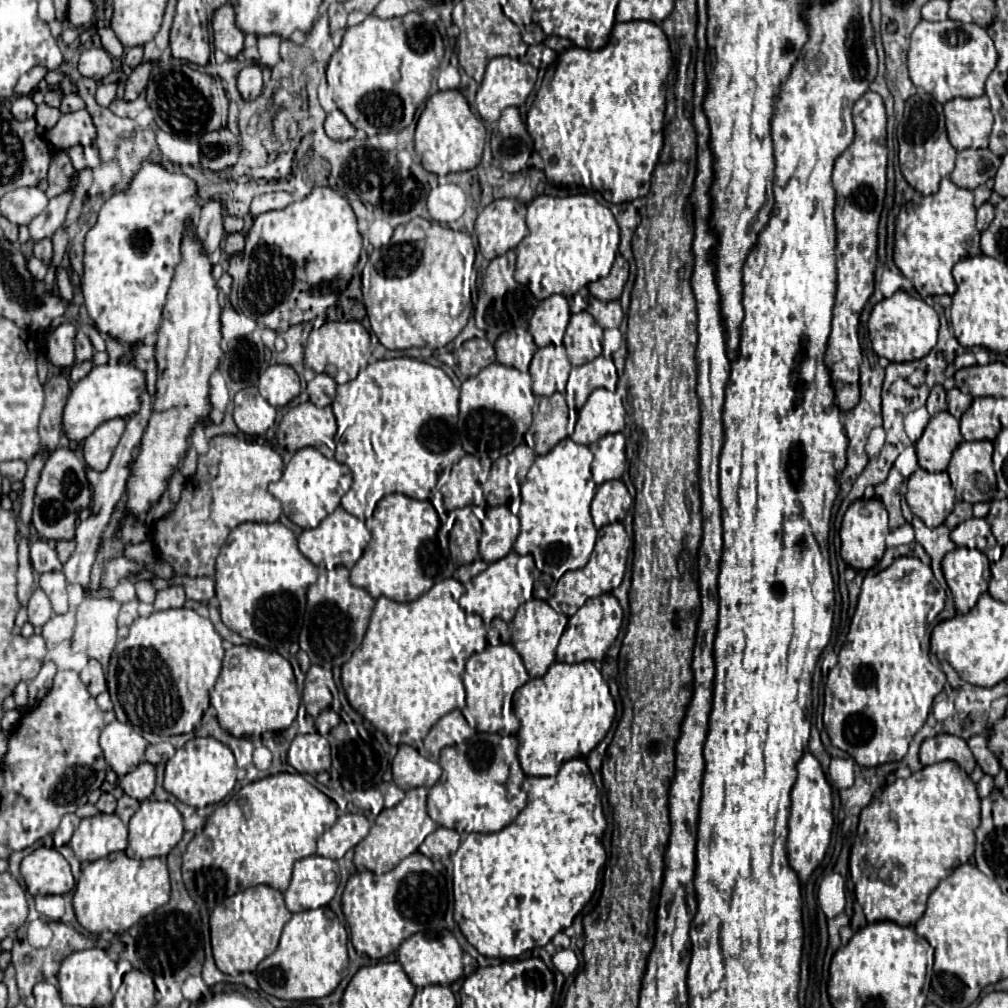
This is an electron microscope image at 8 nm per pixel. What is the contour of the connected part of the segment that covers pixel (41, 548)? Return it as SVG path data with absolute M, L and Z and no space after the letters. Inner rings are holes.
M36 540L30 544L30 560L32 560L32 568L38 574L62 570L62 562L60 562L54 546L46 540Z

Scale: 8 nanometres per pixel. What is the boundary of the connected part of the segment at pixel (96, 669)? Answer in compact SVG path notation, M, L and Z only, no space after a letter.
M88 660L88 666L80 672L80 678L92 696L106 692L106 678L102 674L102 666L98 664L98 660Z

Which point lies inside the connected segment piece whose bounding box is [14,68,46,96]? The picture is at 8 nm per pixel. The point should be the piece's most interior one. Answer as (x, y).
(27, 83)

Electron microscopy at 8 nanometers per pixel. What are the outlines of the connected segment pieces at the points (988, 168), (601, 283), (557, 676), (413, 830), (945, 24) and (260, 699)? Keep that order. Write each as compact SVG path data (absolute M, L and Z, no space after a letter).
M990 148L960 150L956 158L956 168L950 174L950 180L960 188L974 190L986 180L996 176L1000 162L1002 162L1000 156L996 156Z
M618 254L610 274L602 280L596 280L588 288L590 288L590 294L598 300L618 300L626 280L628 280L628 262Z
M554 662L540 678L528 680L514 692L514 714L520 720L518 760L526 776L554 776L572 758L586 758L612 726L616 708L594 662Z
M424 786L412 788L406 792L406 798L400 804L392 808L384 808L378 814L374 826L370 828L370 834L354 848L354 864L356 866L362 864L374 874L384 874L394 866L398 866L406 856L414 854L418 846L424 842L424 838L438 828L438 824L426 812L426 794L428 788Z
M922 20L912 32L908 50L910 80L916 88L934 96L940 104L952 98L976 98L984 94L984 82L996 68L996 48L988 32L978 24L964 24L956 20L928 22Z
M234 646L226 652L224 662L222 662L222 672L216 680L216 686L210 694L210 704L214 706L216 714L218 714L218 722L220 726L238 738L254 738L260 736L264 732L280 732L286 730L298 712L300 706L300 694L296 688L296 680L294 680L294 672L292 666L286 658L282 658L278 652L268 652L262 650L258 646Z

